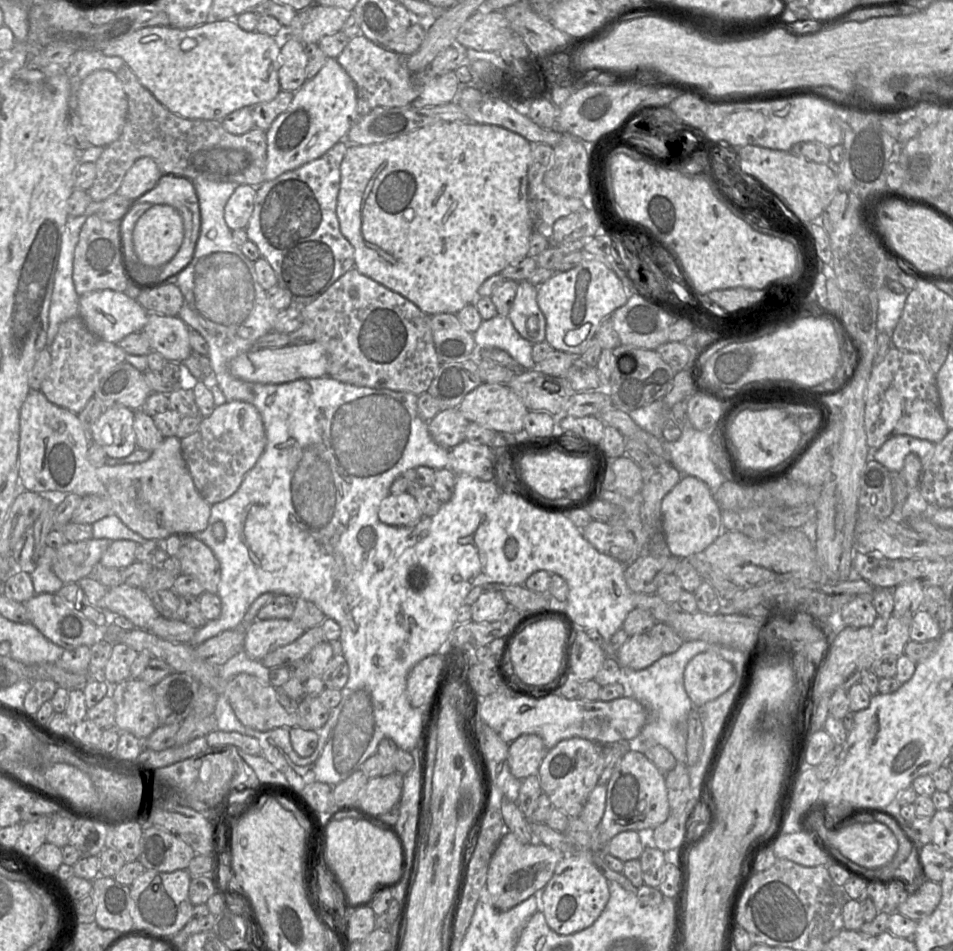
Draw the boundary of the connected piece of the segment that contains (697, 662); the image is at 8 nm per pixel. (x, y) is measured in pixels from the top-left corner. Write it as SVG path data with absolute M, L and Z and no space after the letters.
M715 653L694 656L684 670L684 688L694 707L716 699L734 683L736 672L731 663Z

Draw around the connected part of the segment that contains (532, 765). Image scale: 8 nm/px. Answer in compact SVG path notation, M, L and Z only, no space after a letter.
M538 735L519 736L508 745L508 764L511 774L519 780L537 775L547 751L542 738Z

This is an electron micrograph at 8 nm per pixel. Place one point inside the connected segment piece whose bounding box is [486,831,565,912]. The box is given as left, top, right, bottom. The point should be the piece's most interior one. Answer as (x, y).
(517, 871)

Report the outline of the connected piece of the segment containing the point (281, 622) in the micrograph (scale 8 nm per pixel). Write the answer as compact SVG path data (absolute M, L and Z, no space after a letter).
M255 619L246 629L244 651L261 661L271 651L298 639L304 629L289 619Z

